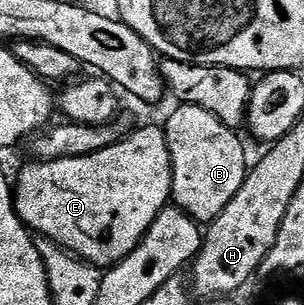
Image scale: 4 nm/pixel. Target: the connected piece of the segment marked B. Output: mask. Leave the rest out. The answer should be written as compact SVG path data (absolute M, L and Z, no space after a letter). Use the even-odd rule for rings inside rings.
M176 106L163 130L172 163L171 203L190 219L207 226L226 210L248 177L250 159L244 153L244 144L236 137L237 129L228 128L210 110L202 110L202 106Z

